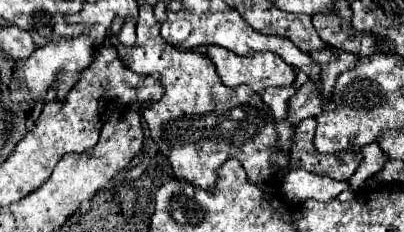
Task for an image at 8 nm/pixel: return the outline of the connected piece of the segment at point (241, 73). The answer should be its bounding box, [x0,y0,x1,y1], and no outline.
[206,47,296,93]

